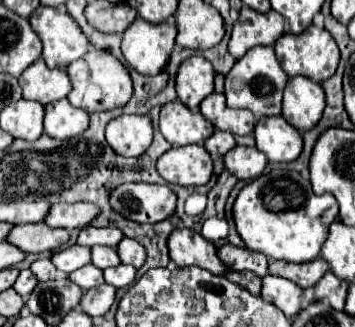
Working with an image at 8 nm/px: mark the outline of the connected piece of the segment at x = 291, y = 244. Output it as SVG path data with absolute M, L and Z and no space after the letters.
M273 168L251 180L233 204L233 220L237 232L247 248L263 252L273 260L309 262L319 256L323 242L327 240L329 224L337 218L339 206L331 194L317 196L311 190L311 182L295 170Z

